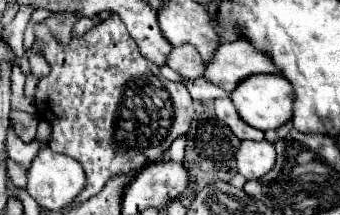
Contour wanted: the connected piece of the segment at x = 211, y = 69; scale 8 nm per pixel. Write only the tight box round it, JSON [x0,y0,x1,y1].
[203,39,277,93]

